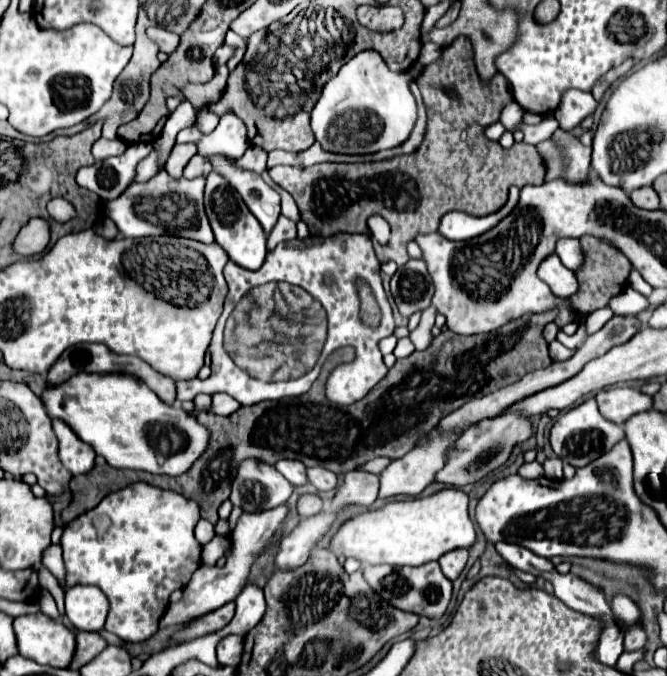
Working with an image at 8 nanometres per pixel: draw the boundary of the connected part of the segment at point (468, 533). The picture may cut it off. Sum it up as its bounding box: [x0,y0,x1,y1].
[331,489,477,567]

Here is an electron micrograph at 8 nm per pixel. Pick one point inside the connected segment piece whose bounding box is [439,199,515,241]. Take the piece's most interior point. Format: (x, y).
(455, 226)

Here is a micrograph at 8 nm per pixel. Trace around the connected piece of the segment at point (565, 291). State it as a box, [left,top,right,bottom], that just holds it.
[539,255,579,297]

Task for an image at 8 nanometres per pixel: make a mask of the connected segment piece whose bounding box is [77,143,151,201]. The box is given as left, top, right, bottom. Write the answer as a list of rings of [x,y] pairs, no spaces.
[[[137,143],[129,145],[125,155],[109,157],[105,161],[97,161],[91,167],[83,167],[77,173],[77,183],[83,189],[97,193],[101,199],[117,199],[135,179],[135,169],[141,159],[145,159],[151,151],[151,145]]]

